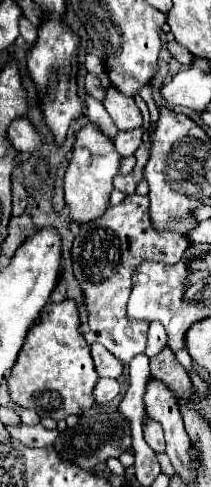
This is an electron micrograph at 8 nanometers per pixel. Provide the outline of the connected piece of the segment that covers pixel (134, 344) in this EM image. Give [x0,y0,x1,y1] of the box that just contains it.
[72,195,188,363]

